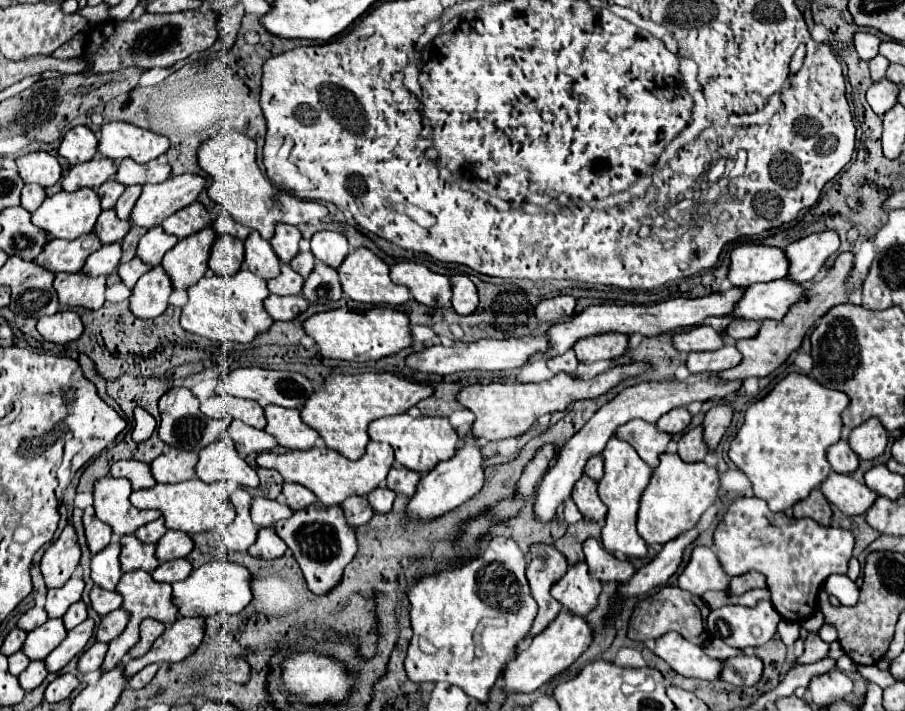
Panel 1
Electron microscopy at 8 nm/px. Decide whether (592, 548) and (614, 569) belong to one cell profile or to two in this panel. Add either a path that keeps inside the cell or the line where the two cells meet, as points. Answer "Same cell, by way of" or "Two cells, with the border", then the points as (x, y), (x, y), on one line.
Same cell, by way of (603, 561)

